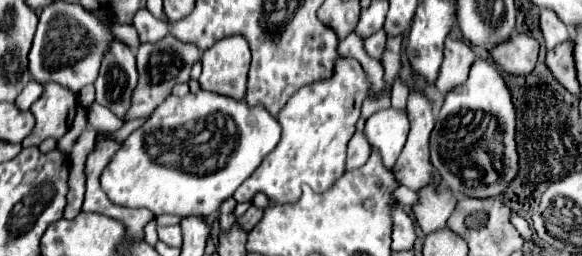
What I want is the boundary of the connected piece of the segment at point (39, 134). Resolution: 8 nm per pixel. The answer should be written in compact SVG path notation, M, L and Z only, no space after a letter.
M49 82L39 100L31 106L31 114L35 116L35 128L21 142L21 146L39 146L45 138L59 140L61 136L65 136L73 124L75 106L77 98L75 94L71 94L71 90Z

